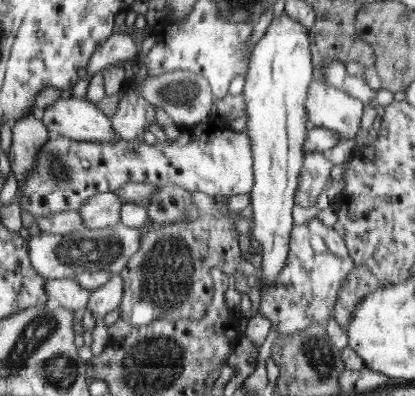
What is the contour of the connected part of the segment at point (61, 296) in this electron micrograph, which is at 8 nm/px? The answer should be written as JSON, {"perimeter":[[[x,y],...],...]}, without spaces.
{"perimeter":[[[73,278],[47,280],[45,290],[53,303],[60,304],[70,311],[86,309],[90,299],[90,292]]]}

